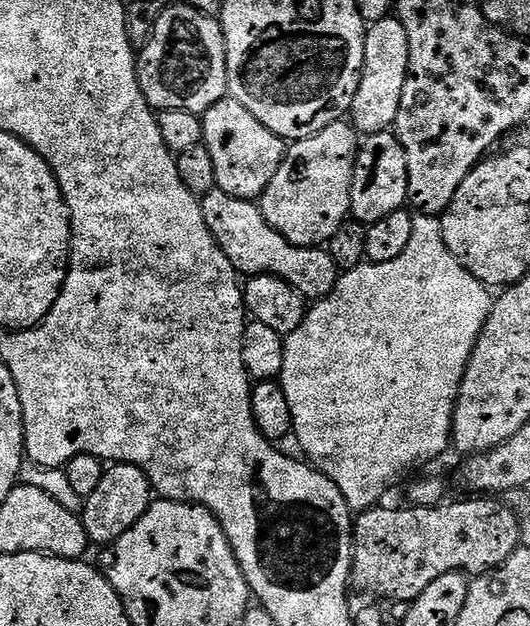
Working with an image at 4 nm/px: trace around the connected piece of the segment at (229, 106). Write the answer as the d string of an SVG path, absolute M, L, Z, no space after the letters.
M231 97L219 99L210 110L204 112L202 118L203 146L210 153L210 161L214 161L217 188L230 197L259 200L274 173L278 173L278 165L282 165L285 140L270 133L270 129L266 129L266 125L262 125L262 121L258 121L250 109L246 109L246 105Z

